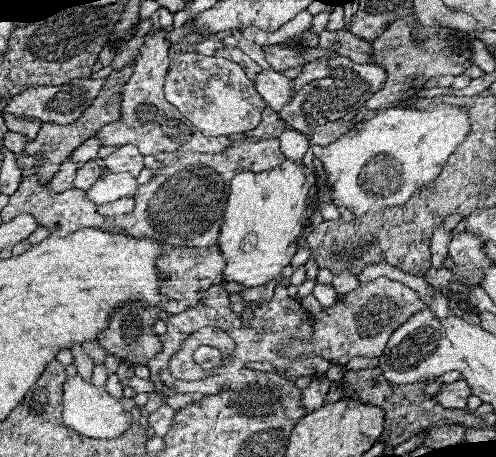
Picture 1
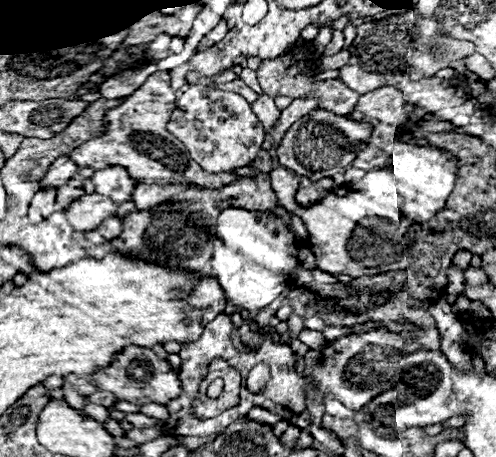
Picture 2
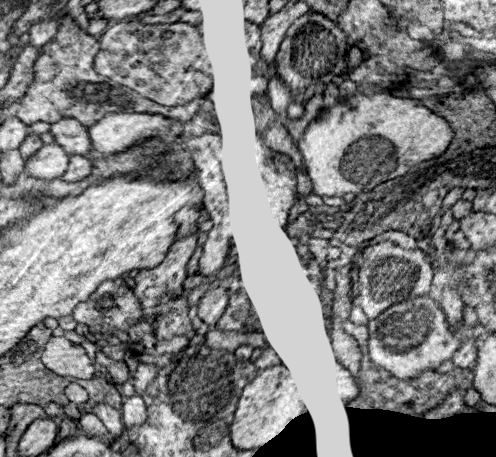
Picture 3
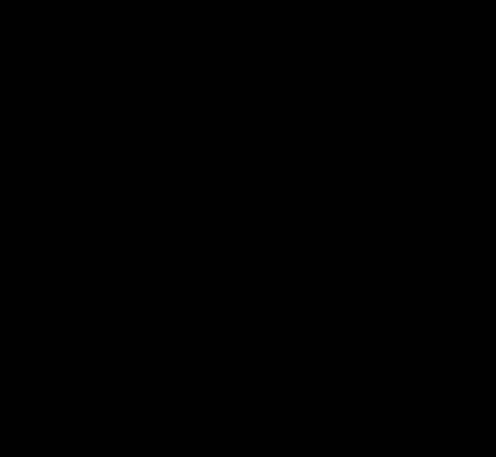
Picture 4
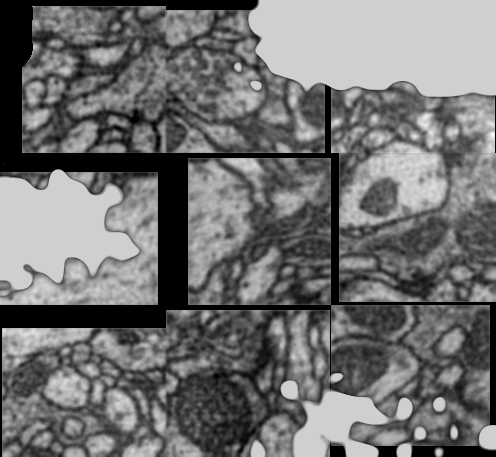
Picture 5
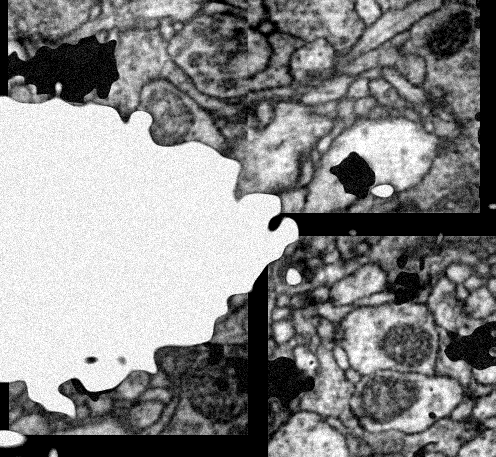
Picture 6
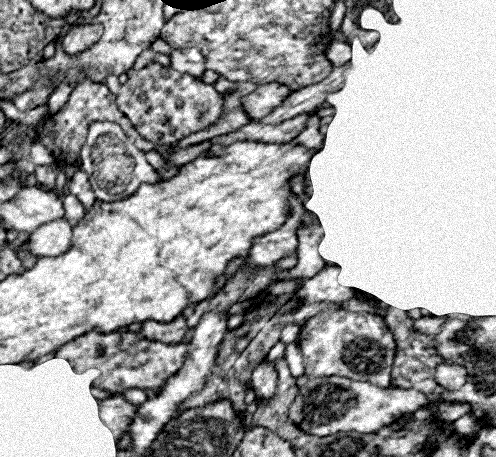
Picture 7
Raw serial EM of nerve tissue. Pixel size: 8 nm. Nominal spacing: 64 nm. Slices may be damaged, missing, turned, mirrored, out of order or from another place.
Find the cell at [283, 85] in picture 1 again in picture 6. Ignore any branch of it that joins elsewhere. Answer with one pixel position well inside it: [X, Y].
[248, 8]

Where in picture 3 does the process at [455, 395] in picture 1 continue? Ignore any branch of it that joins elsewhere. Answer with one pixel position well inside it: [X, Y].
[455, 406]

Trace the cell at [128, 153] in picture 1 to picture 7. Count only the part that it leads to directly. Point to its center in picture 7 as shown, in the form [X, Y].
[81, 186]

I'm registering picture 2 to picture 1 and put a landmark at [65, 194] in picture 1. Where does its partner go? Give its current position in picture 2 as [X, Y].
[48, 218]

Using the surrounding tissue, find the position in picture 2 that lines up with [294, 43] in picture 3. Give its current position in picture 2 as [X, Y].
[296, 141]

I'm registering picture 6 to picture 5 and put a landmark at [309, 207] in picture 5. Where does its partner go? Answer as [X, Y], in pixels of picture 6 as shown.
[258, 182]

